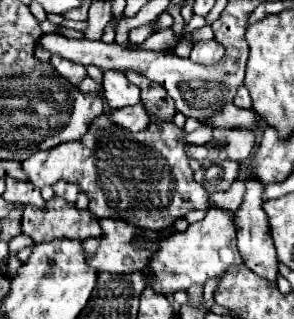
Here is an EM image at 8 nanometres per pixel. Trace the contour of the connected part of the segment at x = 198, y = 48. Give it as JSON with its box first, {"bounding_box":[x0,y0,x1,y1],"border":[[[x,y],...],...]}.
{"bounding_box":[190,40,224,64],"border":[[[206,40],[206,42],[196,42],[190,54],[190,60],[196,64],[214,64],[224,56],[224,46],[218,44],[216,40]]]}

